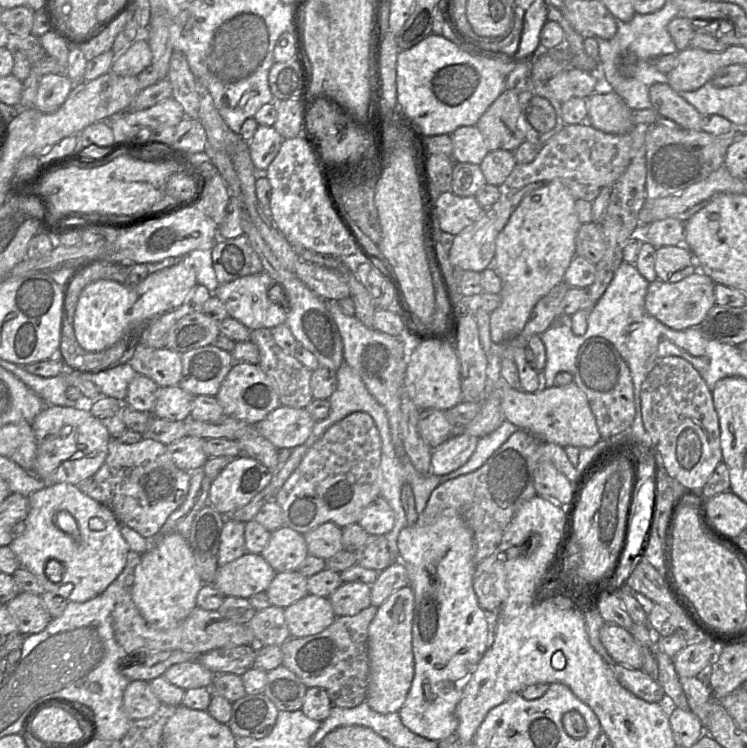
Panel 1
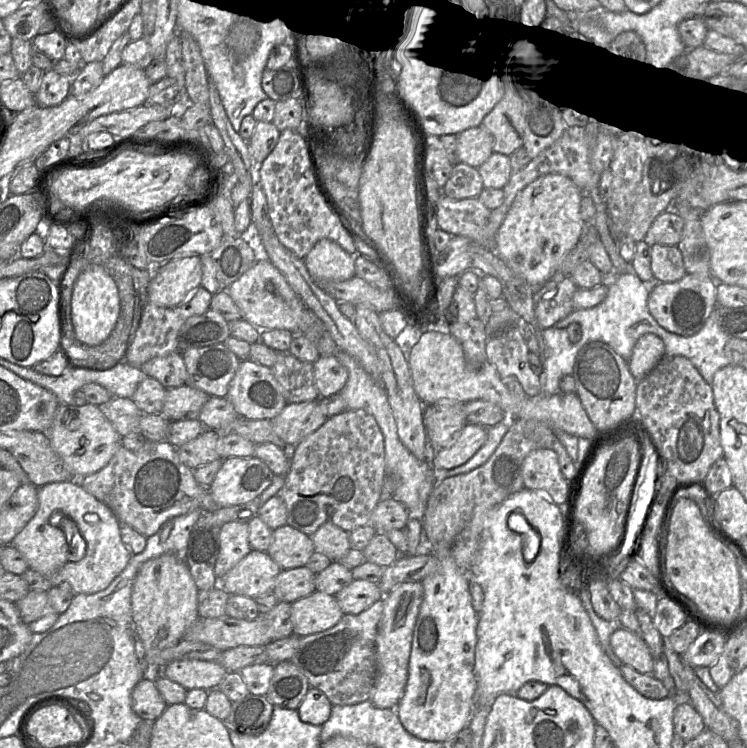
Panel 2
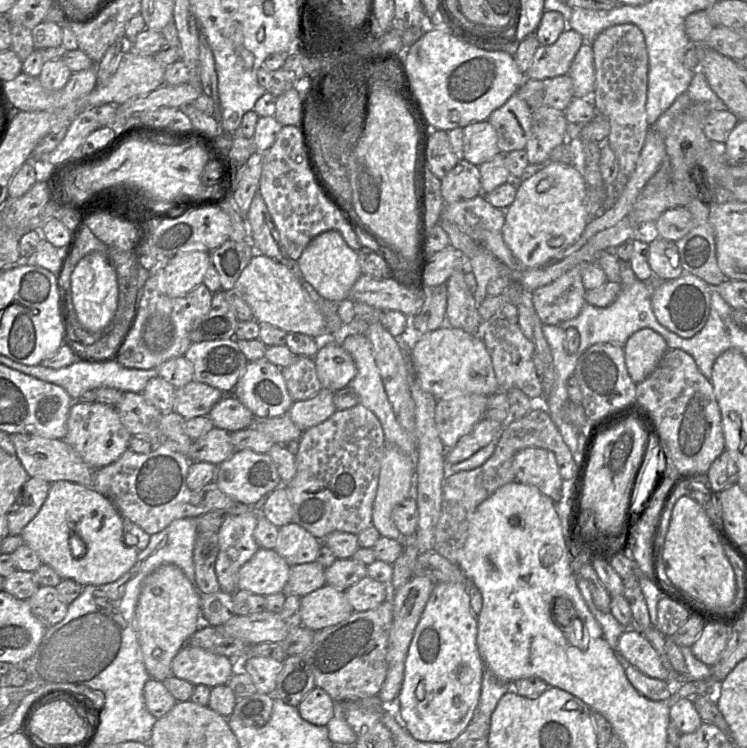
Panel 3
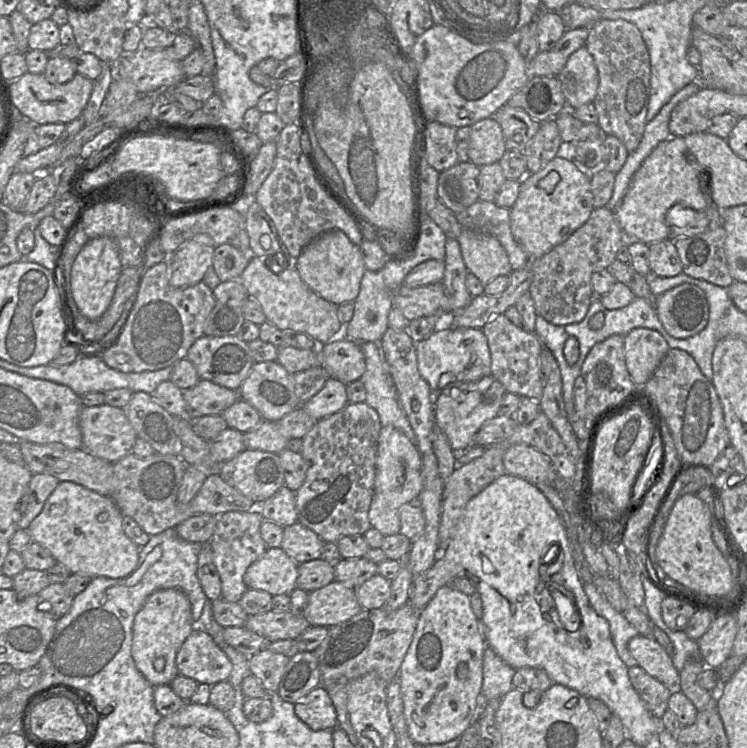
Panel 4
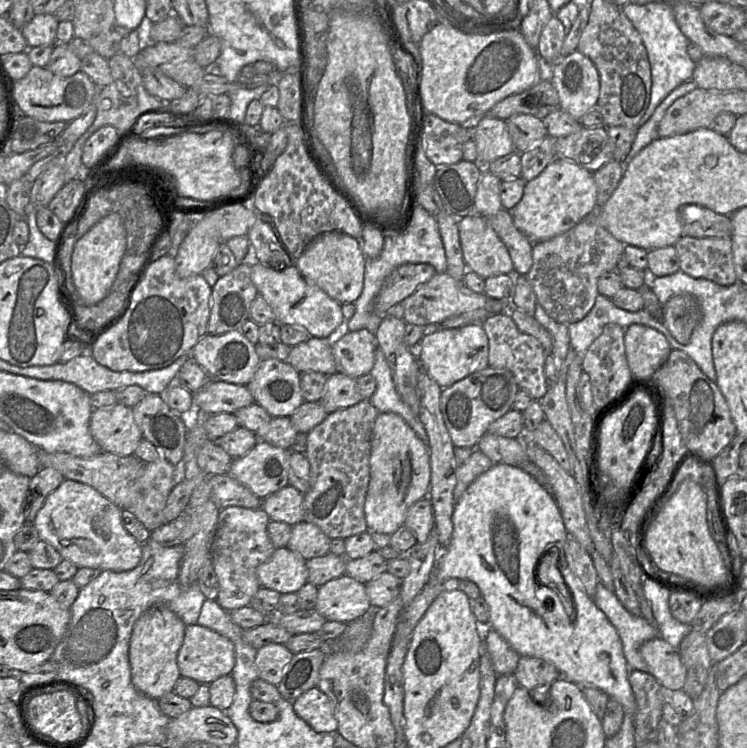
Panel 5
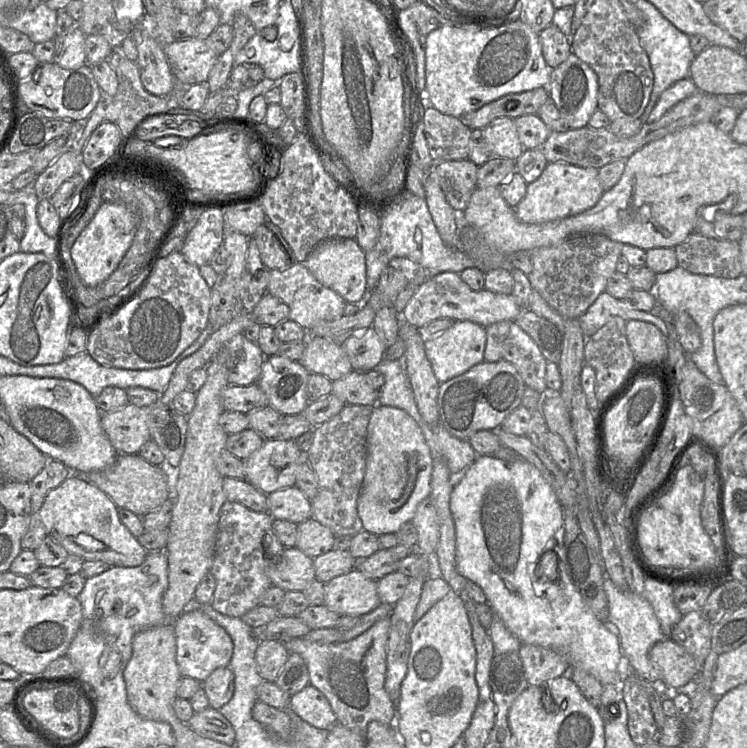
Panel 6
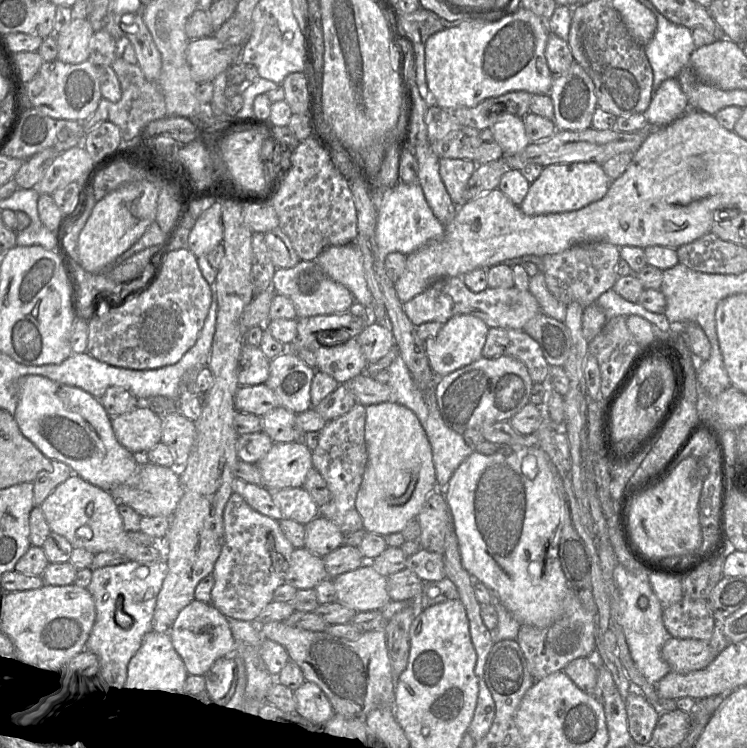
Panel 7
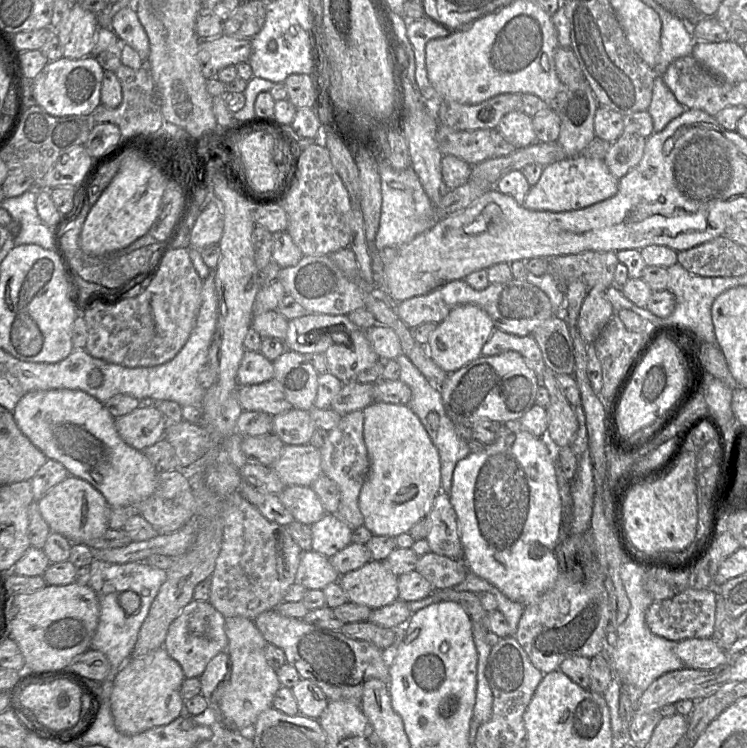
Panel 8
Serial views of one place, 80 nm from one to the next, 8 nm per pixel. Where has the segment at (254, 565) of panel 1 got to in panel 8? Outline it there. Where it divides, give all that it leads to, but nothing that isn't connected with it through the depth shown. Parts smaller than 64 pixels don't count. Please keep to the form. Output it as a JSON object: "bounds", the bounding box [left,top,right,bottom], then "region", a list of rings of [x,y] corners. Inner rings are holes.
{"bounds":[295,550,340,590],"region":[[[314,550],[302,552],[295,584],[300,584],[307,590],[322,590],[339,578],[340,575],[333,568],[330,558]]]}

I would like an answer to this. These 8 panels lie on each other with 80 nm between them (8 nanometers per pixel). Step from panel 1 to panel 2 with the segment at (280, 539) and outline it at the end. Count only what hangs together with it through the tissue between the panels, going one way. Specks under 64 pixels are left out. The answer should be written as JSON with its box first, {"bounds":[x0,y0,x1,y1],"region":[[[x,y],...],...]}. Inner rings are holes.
{"bounds":[266,524,315,570],"region":[[[285,524],[273,530],[266,552],[282,570],[286,570],[306,565],[315,549],[310,536]]]}

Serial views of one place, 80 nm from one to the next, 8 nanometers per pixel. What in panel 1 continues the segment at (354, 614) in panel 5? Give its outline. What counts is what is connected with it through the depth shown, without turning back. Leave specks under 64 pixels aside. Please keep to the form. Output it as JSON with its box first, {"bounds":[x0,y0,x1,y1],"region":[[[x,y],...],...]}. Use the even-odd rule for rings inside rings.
{"bounds":[284,594,337,638],"region":[[[308,594],[284,608],[291,637],[301,638],[322,632],[337,618],[327,597]]]}

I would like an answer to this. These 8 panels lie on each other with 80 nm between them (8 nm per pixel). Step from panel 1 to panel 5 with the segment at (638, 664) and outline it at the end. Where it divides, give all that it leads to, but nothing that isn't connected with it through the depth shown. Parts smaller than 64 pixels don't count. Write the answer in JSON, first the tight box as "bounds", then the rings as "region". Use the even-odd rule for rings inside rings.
{"bounds":[640,637,686,694],"region":[[[661,637],[645,641],[640,647],[640,654],[653,675],[667,694],[683,690],[686,680],[686,668],[678,649]]]}

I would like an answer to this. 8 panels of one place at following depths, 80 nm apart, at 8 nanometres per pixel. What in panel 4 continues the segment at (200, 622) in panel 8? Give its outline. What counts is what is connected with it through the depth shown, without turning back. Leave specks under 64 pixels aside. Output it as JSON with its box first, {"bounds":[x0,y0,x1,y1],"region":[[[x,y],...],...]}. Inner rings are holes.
{"bounds":[176,627,232,685],"region":[[[195,627],[176,655],[180,675],[199,684],[214,685],[229,680],[232,663],[225,652],[205,630]]]}

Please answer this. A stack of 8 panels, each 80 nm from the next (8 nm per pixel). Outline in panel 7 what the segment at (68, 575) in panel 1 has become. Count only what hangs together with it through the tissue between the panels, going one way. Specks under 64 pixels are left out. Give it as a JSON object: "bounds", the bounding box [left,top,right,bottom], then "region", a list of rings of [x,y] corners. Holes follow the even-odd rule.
{"bounds":[40,472,164,562],"region":[[[73,472],[51,491],[40,508],[51,531],[65,537],[74,548],[85,548],[93,554],[117,552],[126,560],[136,562],[152,562],[164,558],[164,551],[159,545],[139,545],[128,536],[118,512],[118,502],[109,490],[91,484]]]}

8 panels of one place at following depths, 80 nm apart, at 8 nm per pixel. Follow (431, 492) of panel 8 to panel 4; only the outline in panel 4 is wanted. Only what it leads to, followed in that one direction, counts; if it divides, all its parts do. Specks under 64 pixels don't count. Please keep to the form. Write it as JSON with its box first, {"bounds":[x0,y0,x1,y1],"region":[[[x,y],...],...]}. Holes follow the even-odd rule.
{"bounds":[368,426,423,536],"region":[[[383,426],[378,437],[374,493],[368,517],[371,526],[384,536],[400,533],[399,508],[420,494],[423,488],[421,467],[422,459],[416,444],[396,428]]]}

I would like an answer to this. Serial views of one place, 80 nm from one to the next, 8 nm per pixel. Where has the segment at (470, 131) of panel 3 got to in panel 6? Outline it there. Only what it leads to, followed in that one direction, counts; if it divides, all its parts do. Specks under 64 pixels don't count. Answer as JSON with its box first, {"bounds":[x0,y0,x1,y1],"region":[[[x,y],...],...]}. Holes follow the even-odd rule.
{"bounds":[482,117,524,161],"region":[[[499,117],[482,128],[483,137],[492,156],[516,161],[524,152],[514,119]]]}

